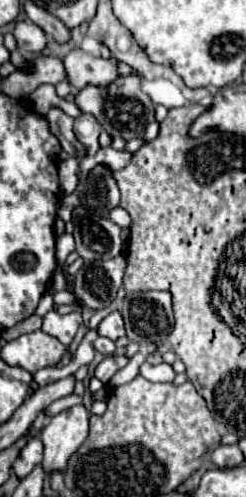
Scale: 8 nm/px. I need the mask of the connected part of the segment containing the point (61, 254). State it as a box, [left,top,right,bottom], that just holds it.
[55,234,75,262]

